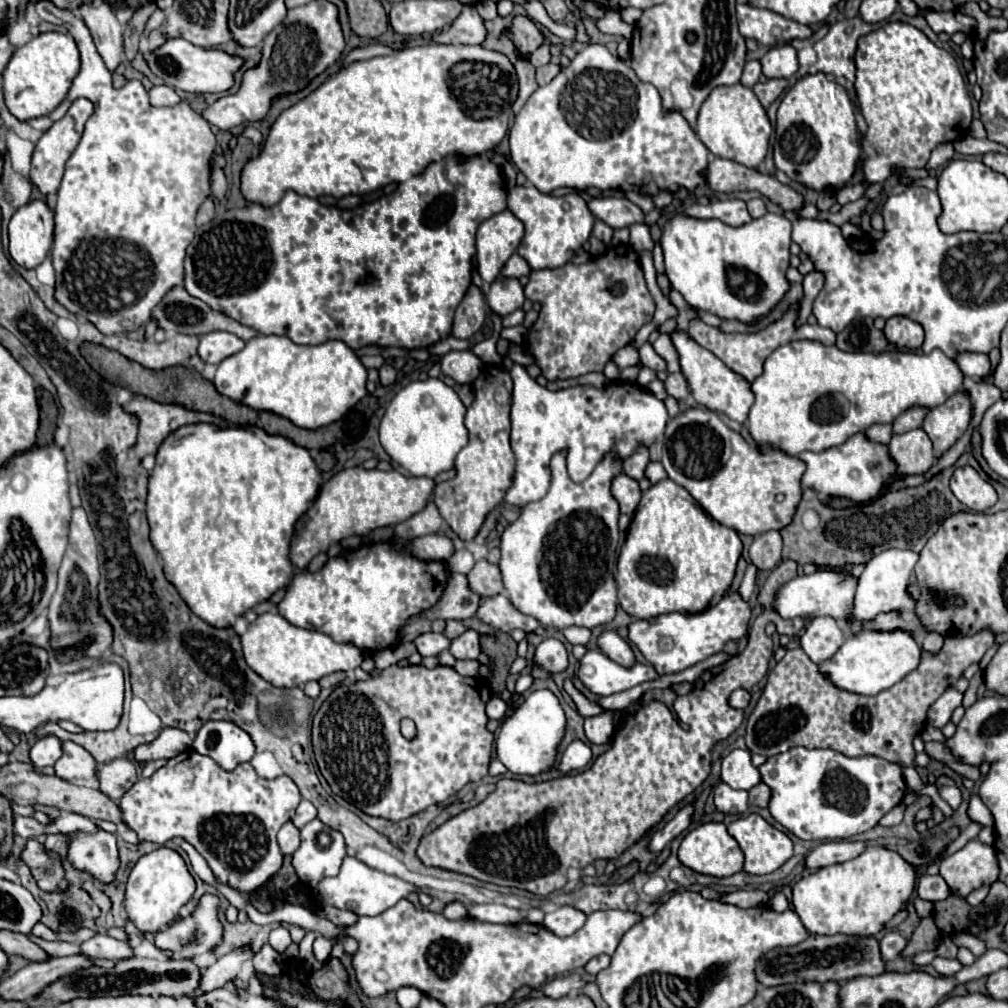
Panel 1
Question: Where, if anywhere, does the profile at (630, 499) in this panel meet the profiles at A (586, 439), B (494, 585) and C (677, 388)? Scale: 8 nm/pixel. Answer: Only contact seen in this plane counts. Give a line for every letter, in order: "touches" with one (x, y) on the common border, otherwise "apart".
A: apart
B: apart
C: apart

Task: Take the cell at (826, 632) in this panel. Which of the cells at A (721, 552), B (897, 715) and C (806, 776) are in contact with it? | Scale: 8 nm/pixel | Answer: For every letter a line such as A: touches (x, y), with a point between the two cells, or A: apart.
A: apart
B: touches (808, 656)
C: apart

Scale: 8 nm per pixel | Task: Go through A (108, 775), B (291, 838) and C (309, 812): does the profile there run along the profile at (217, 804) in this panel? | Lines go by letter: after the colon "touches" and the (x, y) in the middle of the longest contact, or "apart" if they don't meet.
A: touches (128, 789)
B: touches (276, 836)
C: touches (295, 809)

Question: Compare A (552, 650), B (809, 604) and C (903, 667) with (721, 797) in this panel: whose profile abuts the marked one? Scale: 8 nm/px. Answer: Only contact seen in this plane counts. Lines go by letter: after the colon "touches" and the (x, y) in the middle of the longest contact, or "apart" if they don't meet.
A: apart
B: apart
C: apart

